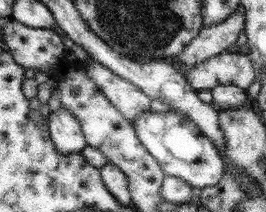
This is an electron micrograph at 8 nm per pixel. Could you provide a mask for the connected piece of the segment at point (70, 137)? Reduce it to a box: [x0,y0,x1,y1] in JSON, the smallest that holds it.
[47,107,85,156]

